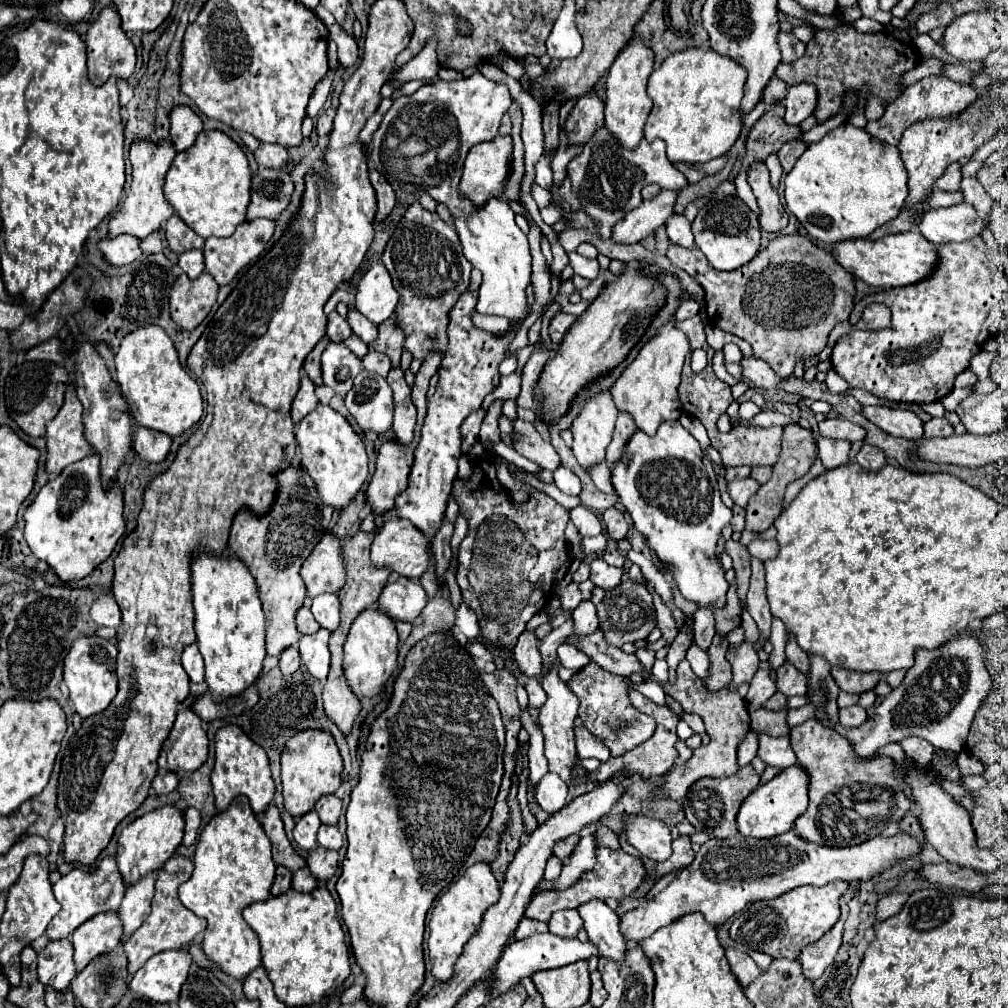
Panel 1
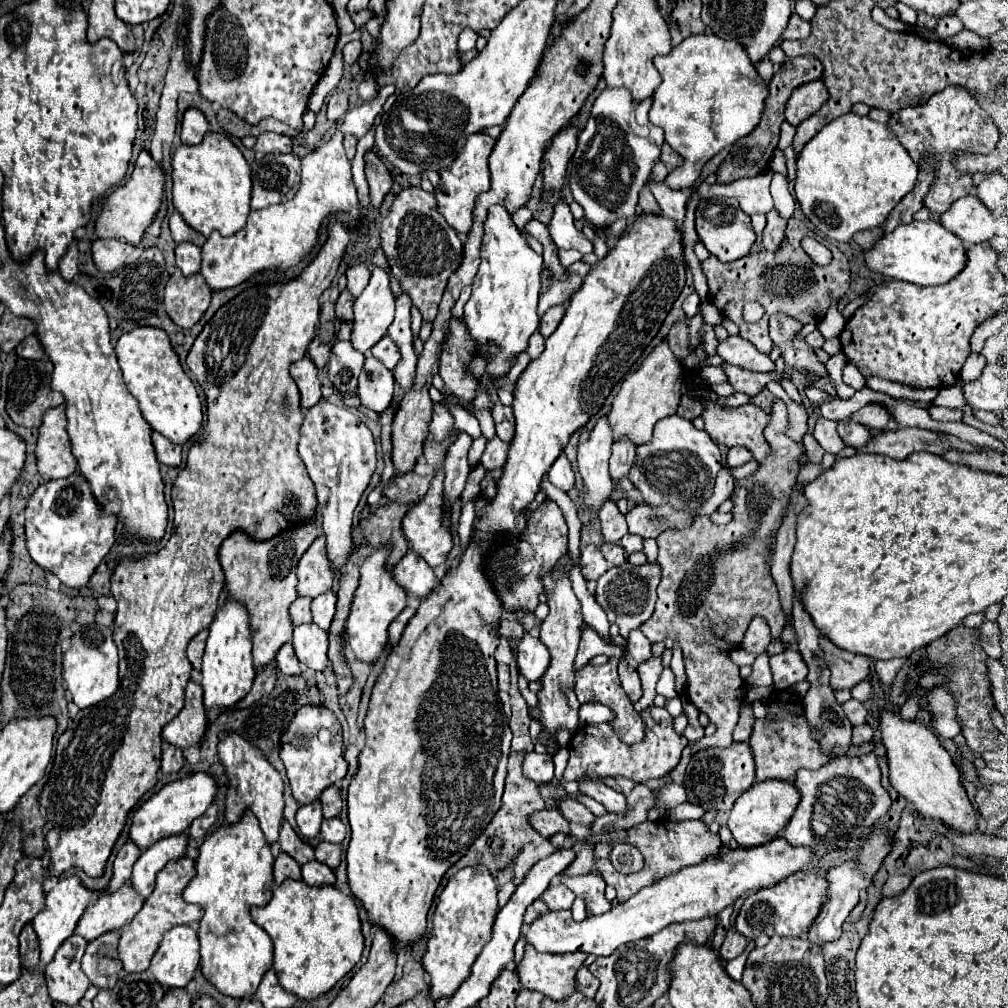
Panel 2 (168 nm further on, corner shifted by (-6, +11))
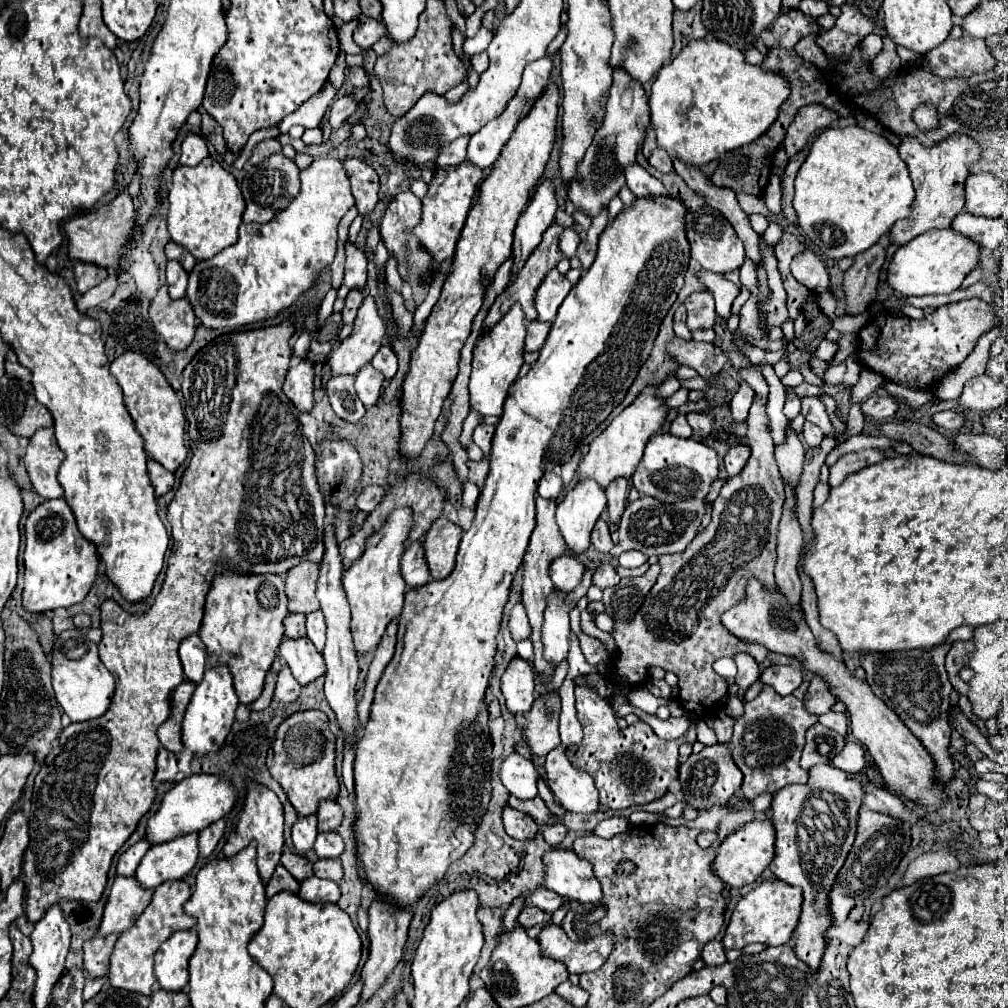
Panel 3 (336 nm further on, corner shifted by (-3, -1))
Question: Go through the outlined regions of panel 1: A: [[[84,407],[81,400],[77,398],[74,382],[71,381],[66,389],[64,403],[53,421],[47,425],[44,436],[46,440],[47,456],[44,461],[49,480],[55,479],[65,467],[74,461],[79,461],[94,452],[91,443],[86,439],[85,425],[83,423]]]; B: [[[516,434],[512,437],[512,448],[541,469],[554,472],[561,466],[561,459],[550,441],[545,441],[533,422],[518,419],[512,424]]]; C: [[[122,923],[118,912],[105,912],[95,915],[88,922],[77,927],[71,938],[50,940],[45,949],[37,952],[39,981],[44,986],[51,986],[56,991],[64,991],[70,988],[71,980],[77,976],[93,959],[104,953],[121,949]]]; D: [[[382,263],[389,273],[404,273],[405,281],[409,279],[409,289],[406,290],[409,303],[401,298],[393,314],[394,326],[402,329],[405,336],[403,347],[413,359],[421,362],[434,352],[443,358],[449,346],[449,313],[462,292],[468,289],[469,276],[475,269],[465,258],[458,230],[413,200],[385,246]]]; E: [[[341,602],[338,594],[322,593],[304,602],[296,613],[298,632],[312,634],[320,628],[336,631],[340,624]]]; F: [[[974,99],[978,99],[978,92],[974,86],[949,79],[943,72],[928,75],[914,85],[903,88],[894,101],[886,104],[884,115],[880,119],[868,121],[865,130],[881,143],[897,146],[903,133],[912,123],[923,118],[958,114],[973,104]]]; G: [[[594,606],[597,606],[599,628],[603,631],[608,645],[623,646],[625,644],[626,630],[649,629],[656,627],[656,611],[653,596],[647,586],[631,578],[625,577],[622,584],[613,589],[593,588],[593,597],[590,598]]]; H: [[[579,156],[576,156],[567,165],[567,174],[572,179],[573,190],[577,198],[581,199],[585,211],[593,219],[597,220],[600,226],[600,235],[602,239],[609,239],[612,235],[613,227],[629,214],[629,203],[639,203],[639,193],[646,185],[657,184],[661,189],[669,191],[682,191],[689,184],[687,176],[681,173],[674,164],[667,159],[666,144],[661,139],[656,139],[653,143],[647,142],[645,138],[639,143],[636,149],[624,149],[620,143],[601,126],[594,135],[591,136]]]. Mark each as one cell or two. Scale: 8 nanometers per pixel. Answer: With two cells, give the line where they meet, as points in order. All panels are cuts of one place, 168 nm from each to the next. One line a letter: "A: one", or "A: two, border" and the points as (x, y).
A: one
B: one
C: two, border (70, 938), (73, 945), (72, 957), (77, 971)
D: one
E: two, border (310, 600), (310, 610), (320, 627)
F: one
G: one
H: one

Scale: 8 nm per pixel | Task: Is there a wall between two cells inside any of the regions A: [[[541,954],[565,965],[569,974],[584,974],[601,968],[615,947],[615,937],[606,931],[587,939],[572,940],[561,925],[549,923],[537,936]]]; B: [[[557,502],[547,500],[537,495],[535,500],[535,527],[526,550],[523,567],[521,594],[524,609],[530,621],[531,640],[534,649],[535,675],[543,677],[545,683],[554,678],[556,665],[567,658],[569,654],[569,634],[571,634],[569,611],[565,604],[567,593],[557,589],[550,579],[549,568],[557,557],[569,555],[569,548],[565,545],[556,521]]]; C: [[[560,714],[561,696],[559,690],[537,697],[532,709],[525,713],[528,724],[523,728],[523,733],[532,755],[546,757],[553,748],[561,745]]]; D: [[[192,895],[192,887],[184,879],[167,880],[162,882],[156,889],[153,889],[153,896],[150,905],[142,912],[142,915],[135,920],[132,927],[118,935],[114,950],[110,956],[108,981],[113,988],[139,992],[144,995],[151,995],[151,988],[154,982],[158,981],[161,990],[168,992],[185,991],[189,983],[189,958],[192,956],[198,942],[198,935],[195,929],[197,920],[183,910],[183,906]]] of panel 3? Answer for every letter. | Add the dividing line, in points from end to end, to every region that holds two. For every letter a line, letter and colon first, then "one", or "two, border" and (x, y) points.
A: one
B: two, border (557, 590), (547, 600), (540, 629), (543, 657), (554, 666)
C: one
D: two, border (193, 930), (191, 928), (175, 931), (156, 950), (152, 961), (152, 971), (156, 980)

